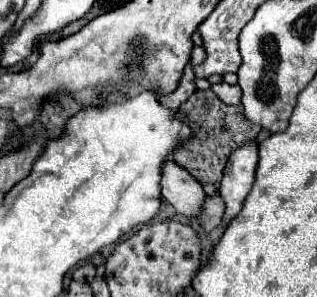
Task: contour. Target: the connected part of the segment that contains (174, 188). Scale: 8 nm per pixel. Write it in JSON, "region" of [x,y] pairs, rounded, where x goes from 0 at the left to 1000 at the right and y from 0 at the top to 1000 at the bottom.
{"region":[[[539,529],[514,549],[514,603],[502,623],[514,663],[558,704],[558,717],[590,731],[621,731],[634,717],[647,643],[628,609],[577,576],[577,562],[552,556]]]}

